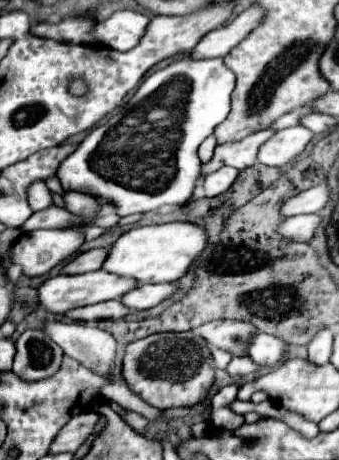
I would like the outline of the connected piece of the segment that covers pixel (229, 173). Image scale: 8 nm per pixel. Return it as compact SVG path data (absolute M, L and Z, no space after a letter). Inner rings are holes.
M221 167L215 173L209 173L203 177L203 187L205 187L205 197L217 197L219 193L225 193L235 177L237 177L237 169L235 167Z

